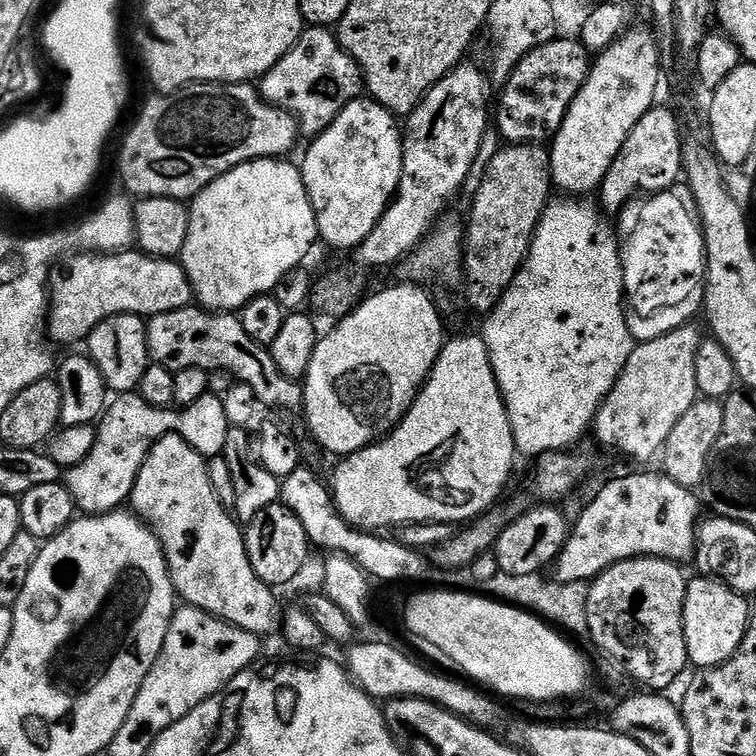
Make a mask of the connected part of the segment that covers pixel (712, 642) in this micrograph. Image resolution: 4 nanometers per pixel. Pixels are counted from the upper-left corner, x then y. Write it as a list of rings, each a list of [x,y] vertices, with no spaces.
[[[694,578],[688,580],[688,593],[684,599],[684,637],[688,647],[688,659],[696,666],[715,666],[729,660],[736,653],[748,629],[749,601],[730,586],[715,578]]]

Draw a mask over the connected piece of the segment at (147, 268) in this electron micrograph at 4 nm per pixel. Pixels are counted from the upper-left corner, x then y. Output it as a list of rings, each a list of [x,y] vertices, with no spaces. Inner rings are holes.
[[[84,250],[81,253],[81,256],[70,257],[60,272],[53,271],[50,276],[50,311],[46,325],[49,334],[60,344],[83,341],[108,316],[127,314],[151,318],[193,303],[192,283],[175,259],[145,256],[139,250],[107,254]]]

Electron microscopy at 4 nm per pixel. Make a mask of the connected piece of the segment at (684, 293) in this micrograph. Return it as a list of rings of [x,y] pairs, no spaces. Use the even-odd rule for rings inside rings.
[[[669,190],[667,192],[657,192],[649,195],[648,200],[640,208],[640,213],[636,216],[636,225],[632,228],[632,233],[628,236],[628,244],[626,240],[626,247],[622,252],[622,259],[624,261],[624,298],[626,301],[626,312],[628,315],[628,329],[632,335],[633,341],[645,344],[654,338],[662,338],[666,334],[670,334],[674,330],[684,327],[685,324],[693,321],[697,314],[701,311],[704,303],[704,282],[706,279],[706,253],[704,250],[704,229],[701,228],[696,210],[696,203],[692,200],[691,195],[684,194],[680,197],[676,190]]]

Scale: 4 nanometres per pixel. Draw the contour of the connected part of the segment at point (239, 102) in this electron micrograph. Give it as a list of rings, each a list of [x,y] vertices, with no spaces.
[[[251,83],[242,84],[189,84],[187,88],[181,88],[179,92],[167,94],[152,94],[152,97],[144,104],[144,109],[136,116],[132,129],[124,136],[124,145],[120,148],[120,176],[124,184],[133,192],[133,197],[147,198],[149,196],[165,196],[171,200],[191,201],[210,182],[214,182],[222,174],[226,174],[231,168],[245,164],[251,160],[271,160],[284,158],[288,151],[296,144],[298,137],[298,125],[295,116],[291,112],[285,112],[283,108],[271,104],[260,95],[259,91]]]

